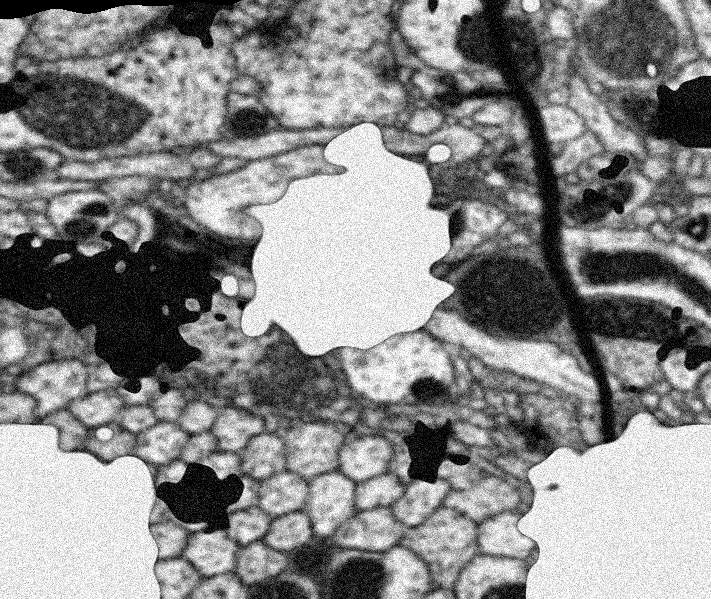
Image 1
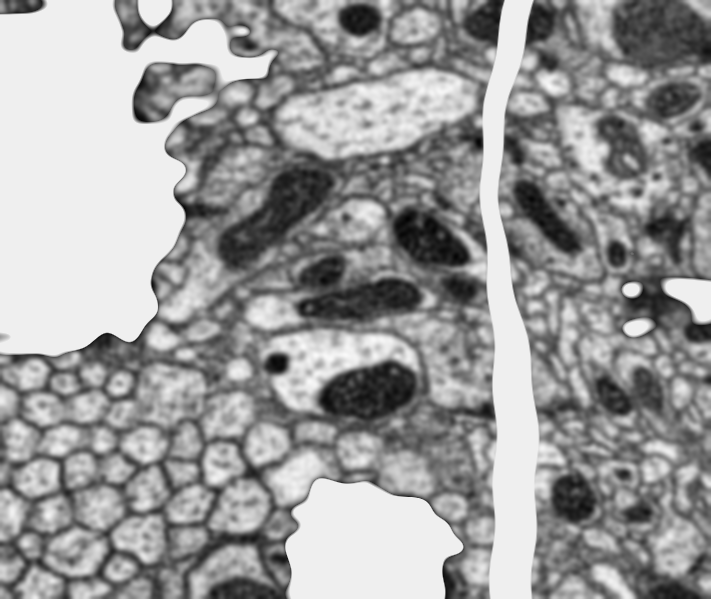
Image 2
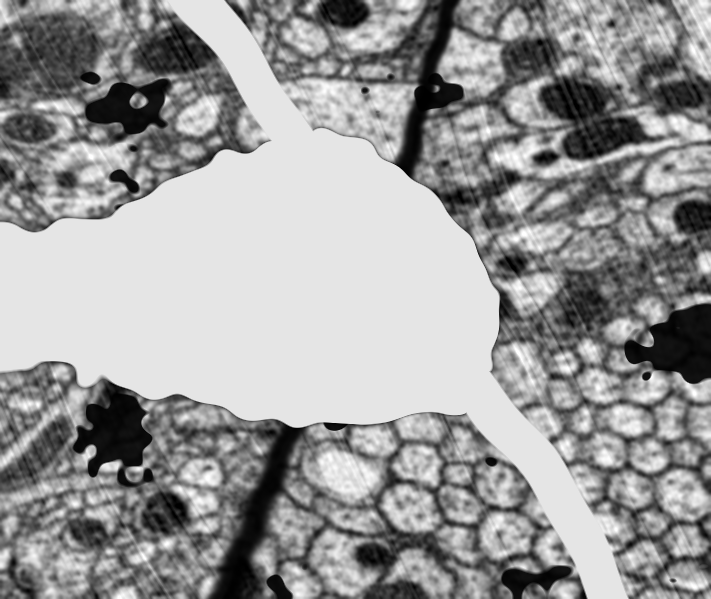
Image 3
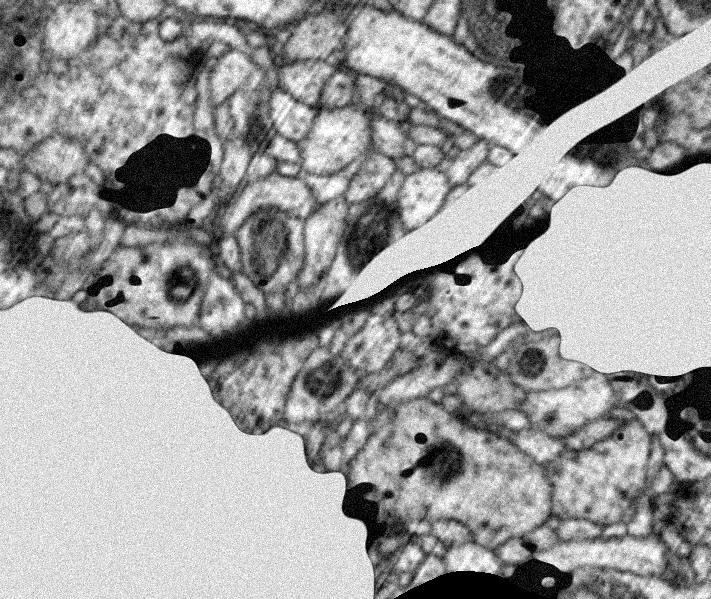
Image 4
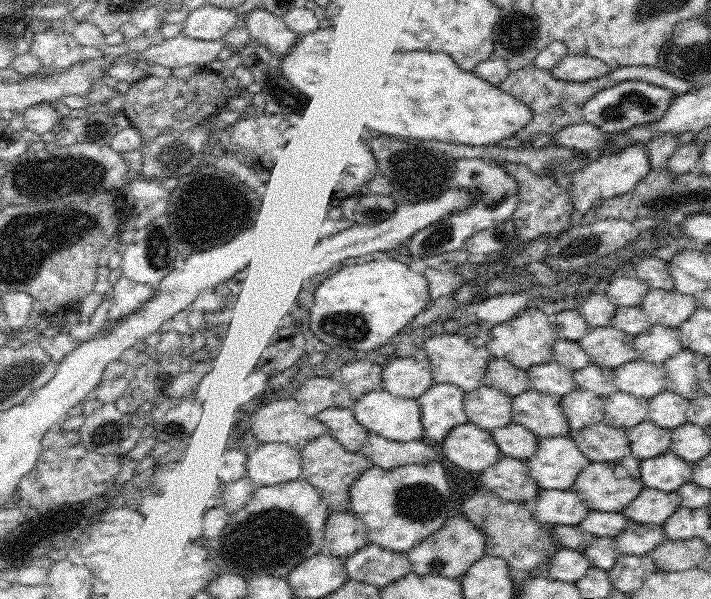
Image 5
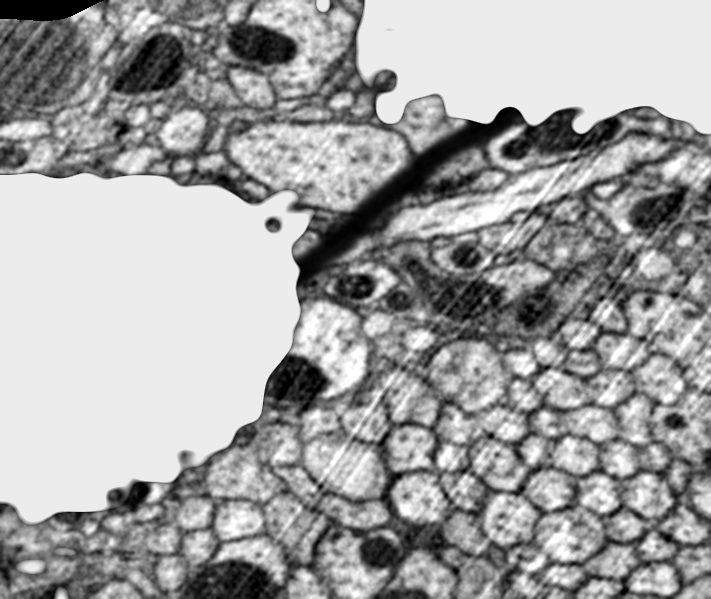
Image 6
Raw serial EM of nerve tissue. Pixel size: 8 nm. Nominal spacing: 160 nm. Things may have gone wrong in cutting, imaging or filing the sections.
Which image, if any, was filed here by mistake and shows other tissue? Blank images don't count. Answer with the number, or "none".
4

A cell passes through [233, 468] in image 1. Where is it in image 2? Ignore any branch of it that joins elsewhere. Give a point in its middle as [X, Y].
[146, 445]

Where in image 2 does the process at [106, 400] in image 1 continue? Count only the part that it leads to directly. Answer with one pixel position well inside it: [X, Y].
[30, 374]

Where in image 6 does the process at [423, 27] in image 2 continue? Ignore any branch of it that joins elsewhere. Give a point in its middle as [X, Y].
[254, 88]

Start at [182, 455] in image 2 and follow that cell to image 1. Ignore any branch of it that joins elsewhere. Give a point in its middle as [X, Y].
[264, 455]

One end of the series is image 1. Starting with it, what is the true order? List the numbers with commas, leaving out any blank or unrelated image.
1, 5, 6, 3, 2

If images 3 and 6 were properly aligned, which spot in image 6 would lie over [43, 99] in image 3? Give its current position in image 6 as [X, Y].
[25, 118]

